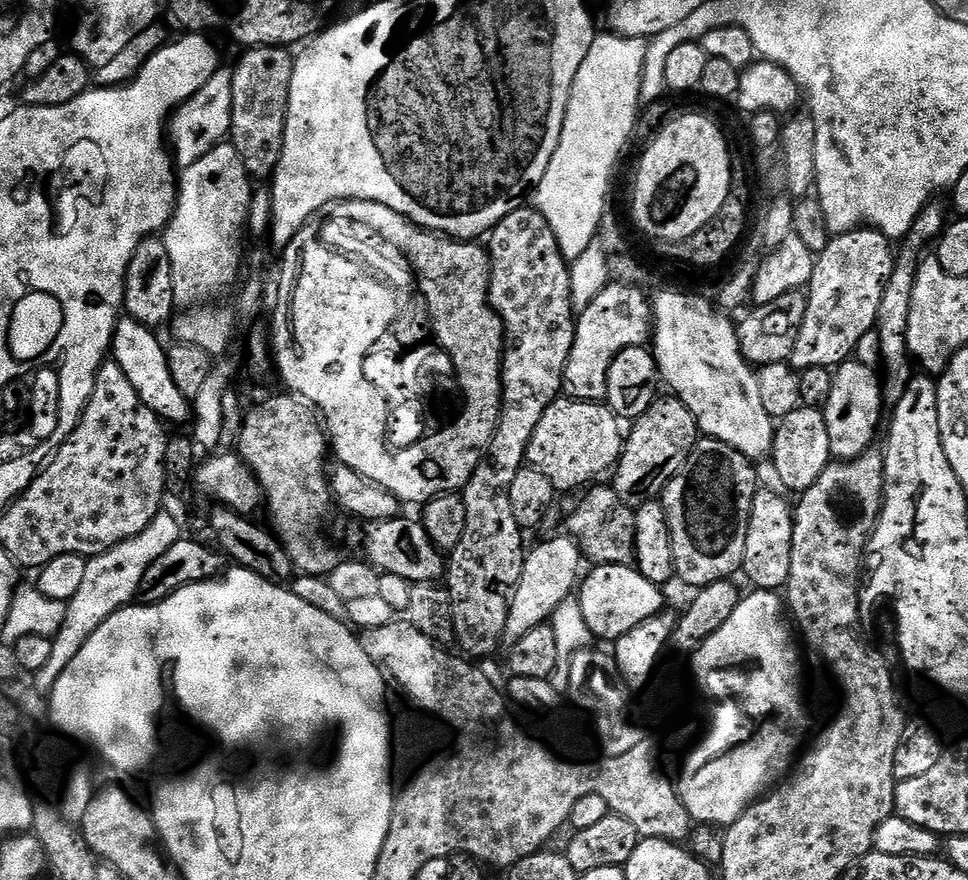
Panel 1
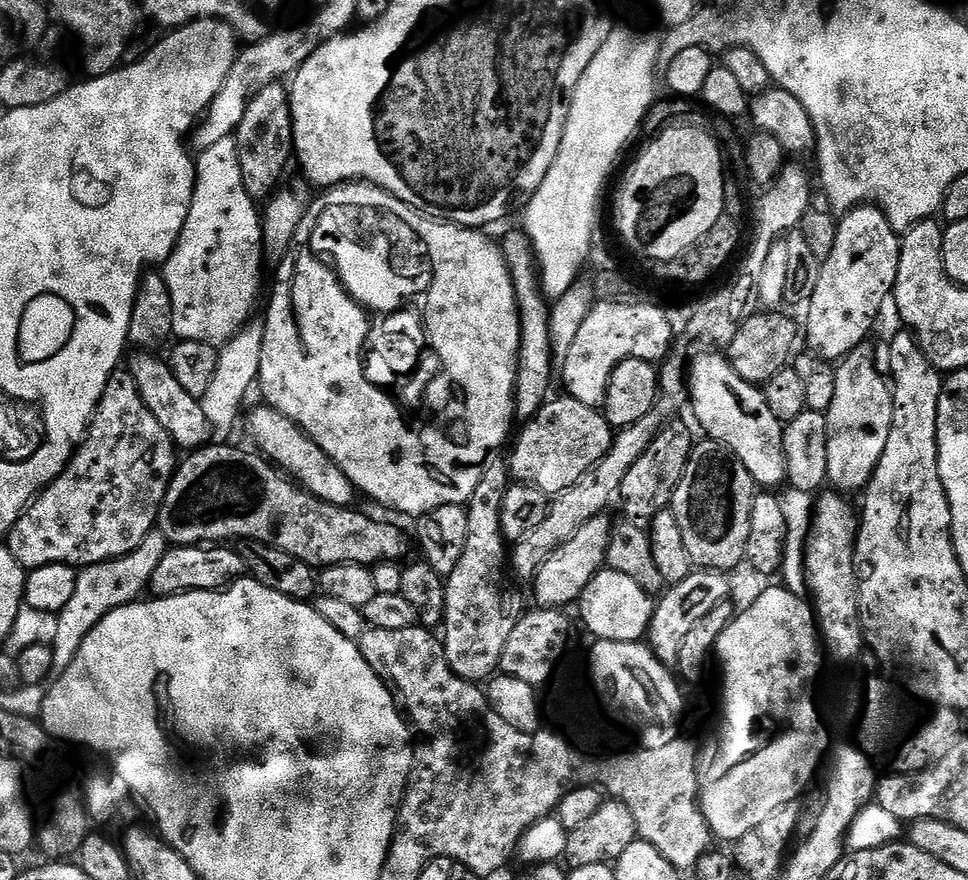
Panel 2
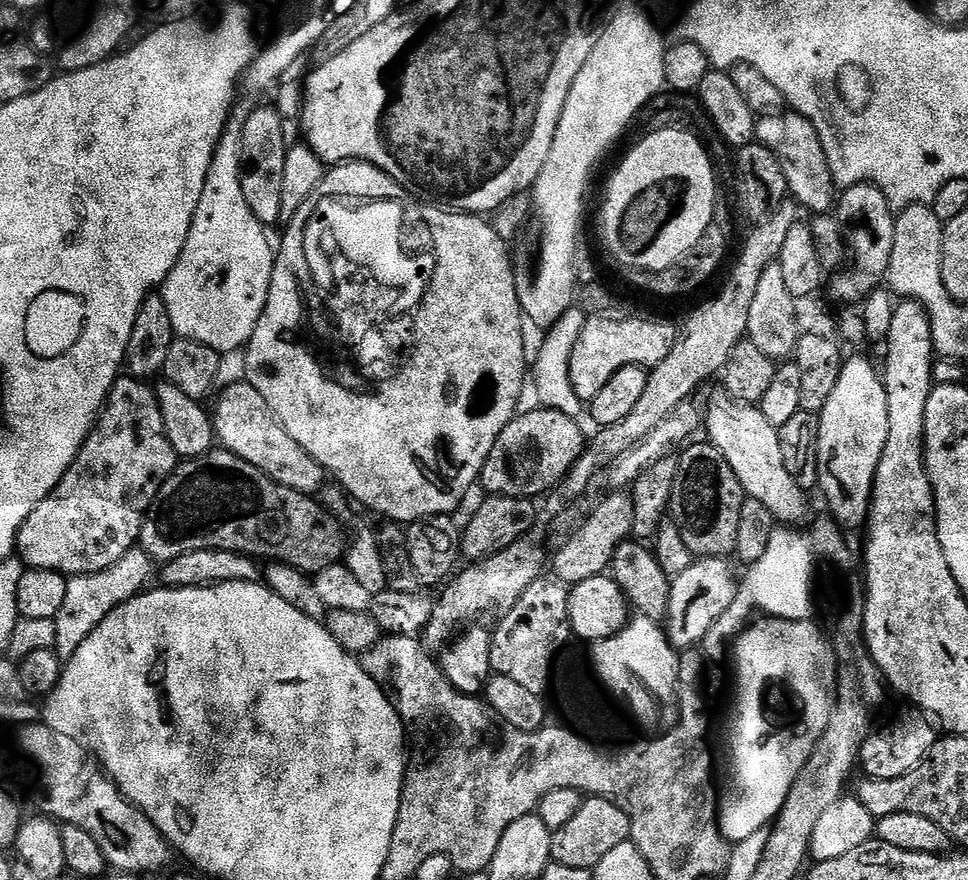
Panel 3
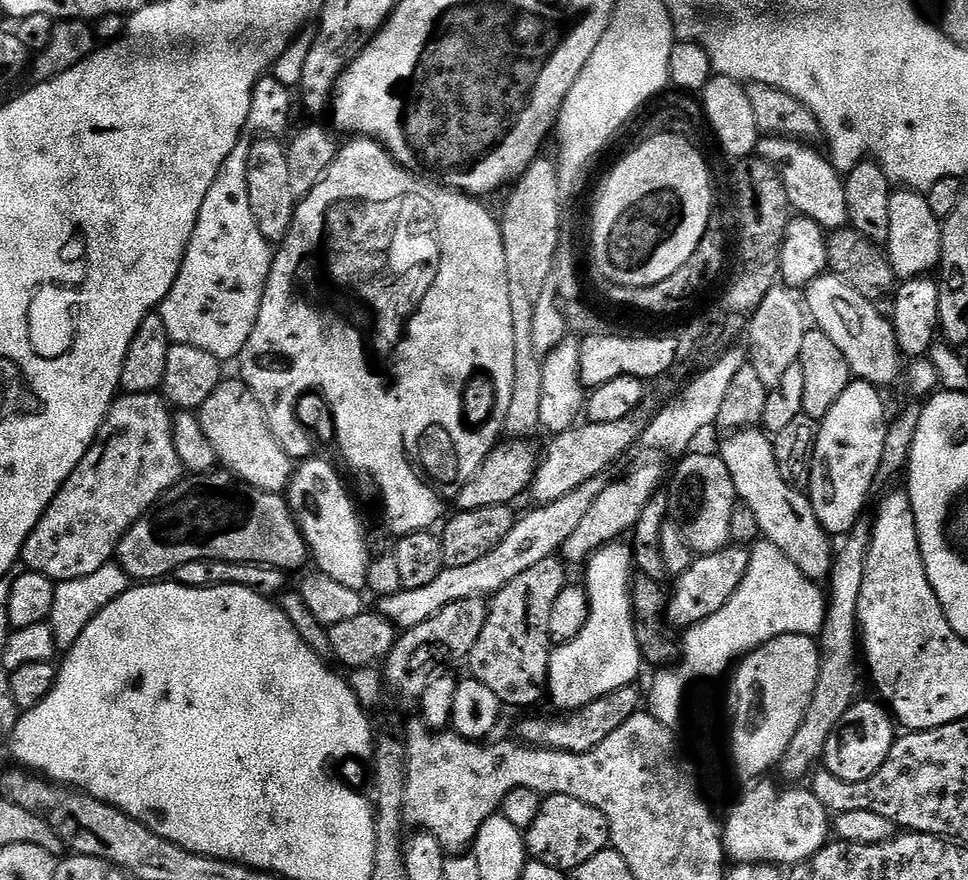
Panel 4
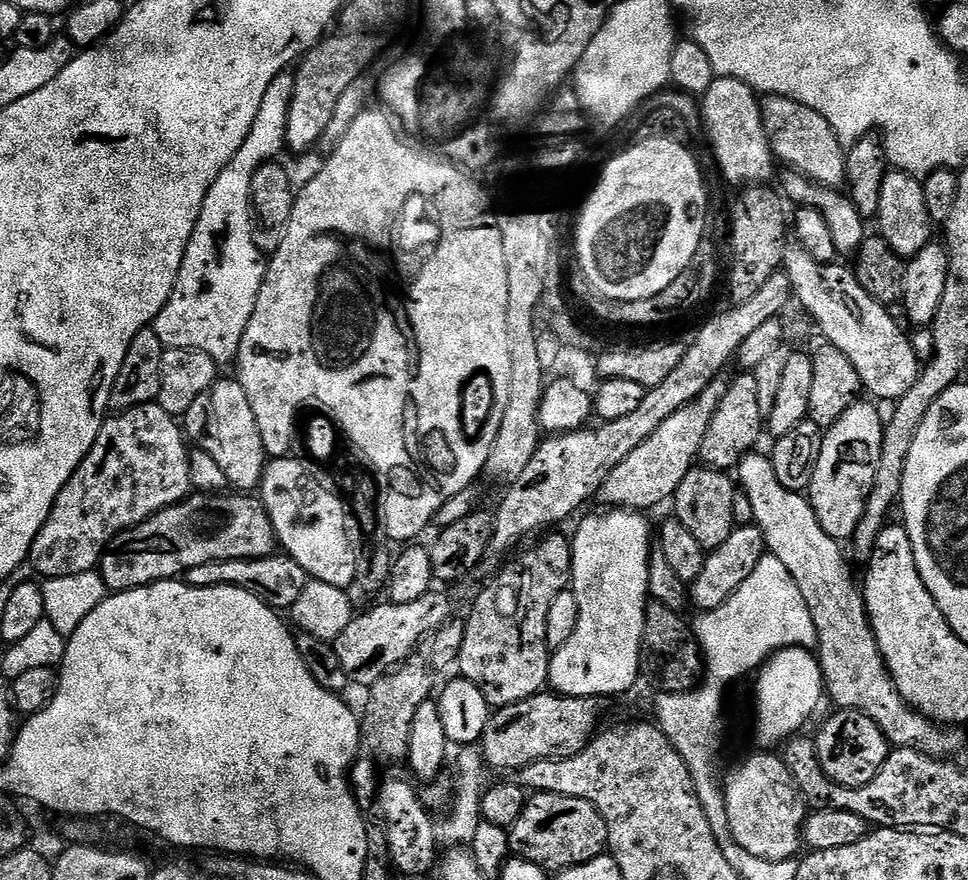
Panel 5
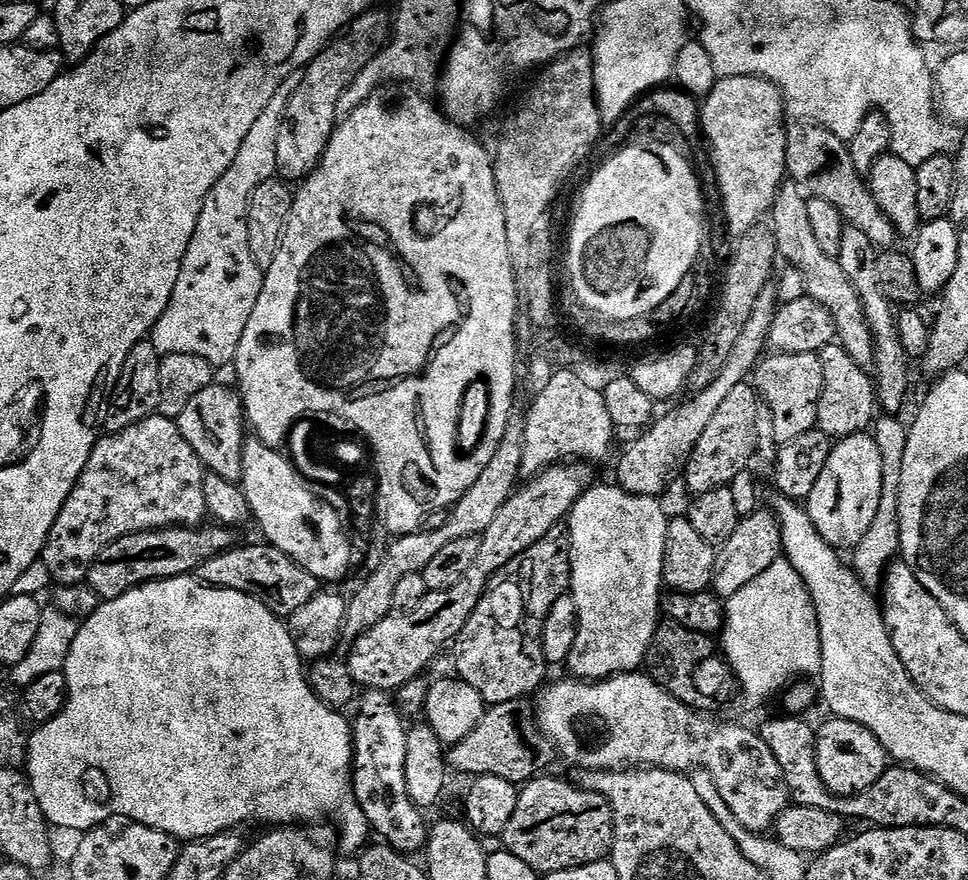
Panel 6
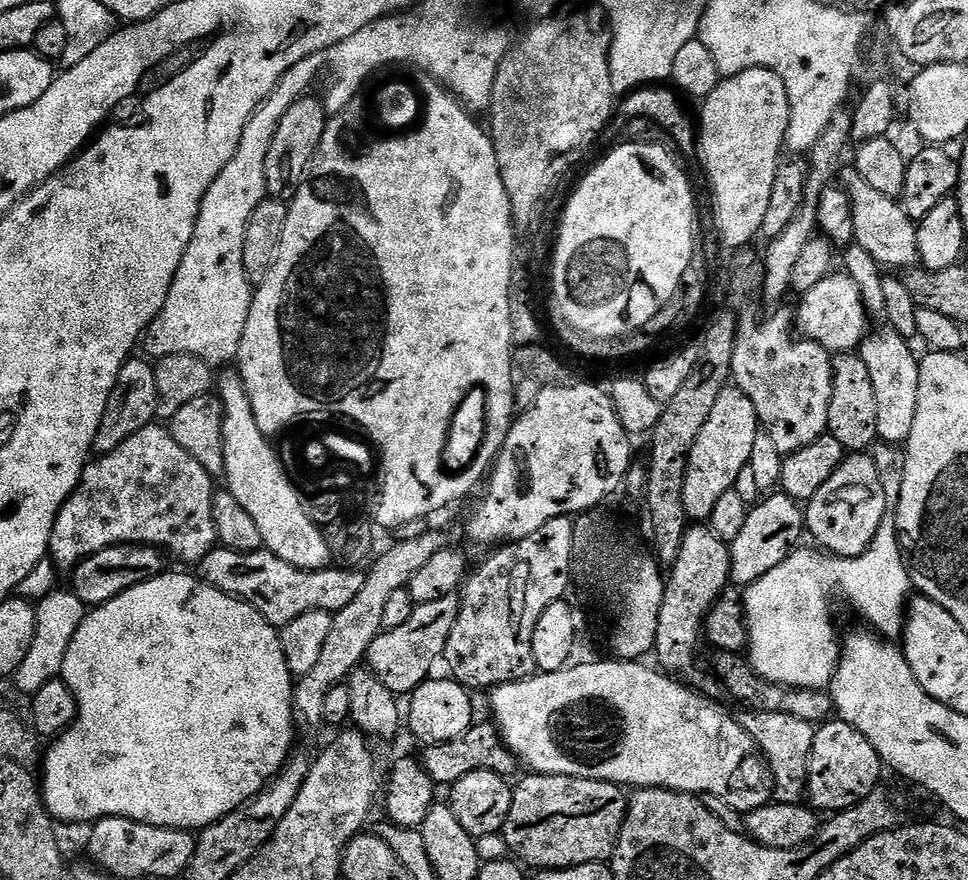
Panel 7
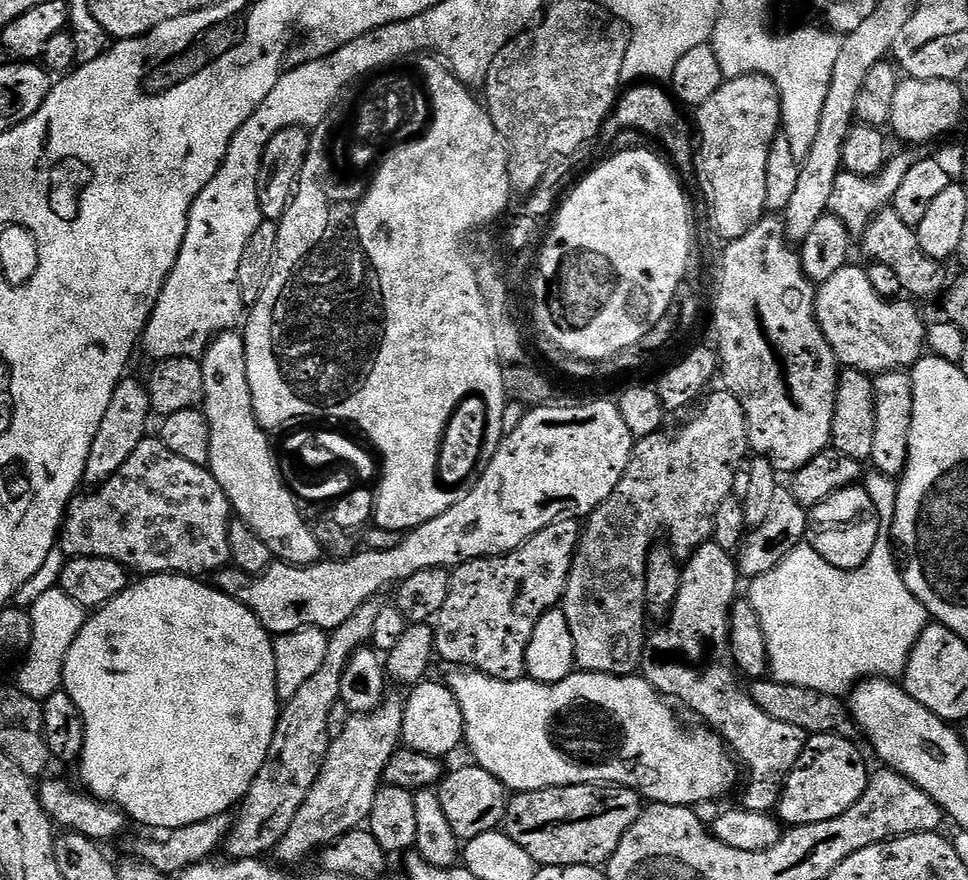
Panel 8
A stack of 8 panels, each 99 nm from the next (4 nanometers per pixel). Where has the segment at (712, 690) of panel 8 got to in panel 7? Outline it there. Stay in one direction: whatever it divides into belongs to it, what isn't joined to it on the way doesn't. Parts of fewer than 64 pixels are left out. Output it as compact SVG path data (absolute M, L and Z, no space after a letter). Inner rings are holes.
M704 522L693 523L684 531L682 550L678 550L678 562L670 565L666 576L665 596L662 598L661 613L654 647L655 663L665 673L688 672L696 664L700 652L700 640L705 639L704 620L716 599L729 587L732 579L729 545ZM744 710L739 713L738 719L740 725L754 738L757 748L772 770L775 803L801 803L805 799L808 787L808 763L812 753L812 743L816 737L816 728L805 720L766 712Z

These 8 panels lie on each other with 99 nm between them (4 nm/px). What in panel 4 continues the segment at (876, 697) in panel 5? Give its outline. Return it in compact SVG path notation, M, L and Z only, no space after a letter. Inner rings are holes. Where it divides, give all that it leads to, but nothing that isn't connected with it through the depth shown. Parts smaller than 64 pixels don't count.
M741 430L731 433L727 439L718 454L726 462L726 470L730 470L730 478L743 507L749 508L754 518L758 518L760 536L778 546L778 550L782 550L806 578L827 581L832 574L833 541L818 522L811 499L801 489L790 487L782 474L778 474L772 440L760 430Z

